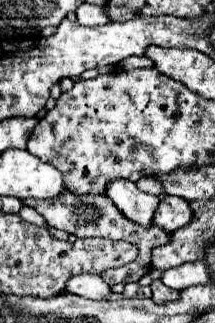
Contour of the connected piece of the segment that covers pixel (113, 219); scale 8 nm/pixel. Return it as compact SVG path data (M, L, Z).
M65 190L57 200L33 200L33 198L27 198L23 200L25 206L31 206L35 208L45 220L49 226L53 228L59 228L59 230L65 230L68 234L73 234L77 238L87 237L101 237L111 238L111 240L127 240L127 242L135 242L139 246L139 256L137 260L133 260L131 264L127 266L121 266L121 268L111 268L107 272L103 272L101 276L105 278L105 282L109 282L111 286L113 284L119 284L119 282L135 282L135 280L141 280L149 270L151 270L151 250L155 246L161 246L161 244L167 244L169 242L169 232L163 232L161 228L141 228L137 224L131 224L117 208L115 204L107 198L107 196L91 196L91 194L85 194L85 196L75 196L71 194L69 190Z

